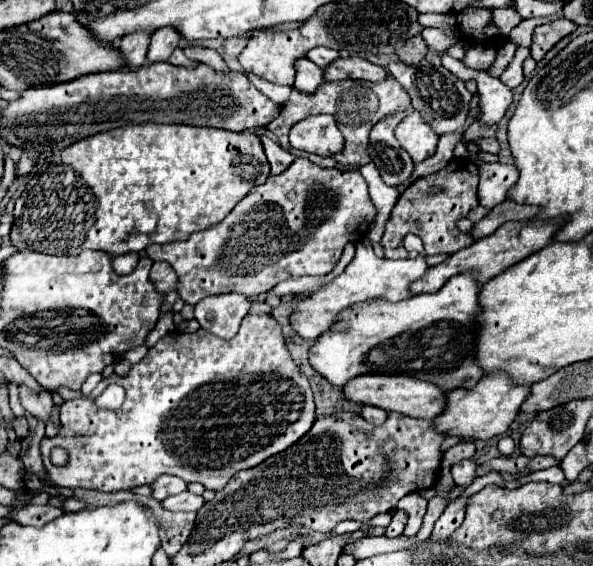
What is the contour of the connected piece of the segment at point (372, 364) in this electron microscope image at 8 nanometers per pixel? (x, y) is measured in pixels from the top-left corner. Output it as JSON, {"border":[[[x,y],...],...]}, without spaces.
{"border":[[[465,272],[453,276],[435,294],[417,294],[401,302],[389,302],[383,298],[375,298],[373,302],[361,302],[345,310],[339,322],[317,338],[317,342],[311,346],[309,352],[311,366],[335,386],[345,386],[349,380],[363,374],[381,374],[381,376],[411,376],[443,386],[445,390],[471,388],[483,378],[483,368],[473,356],[475,340],[479,334],[477,316],[481,312],[479,304],[481,288],[483,284],[479,282],[477,272]]]}

